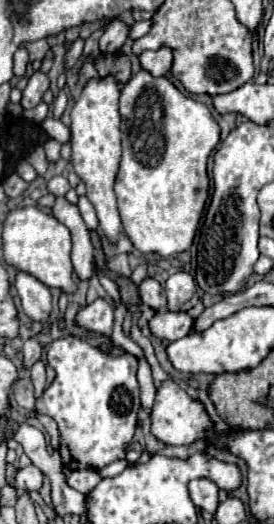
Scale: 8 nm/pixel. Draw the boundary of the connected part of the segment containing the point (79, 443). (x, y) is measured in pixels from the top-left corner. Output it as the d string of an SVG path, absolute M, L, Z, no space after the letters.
M78 337L56 339L46 353L56 377L36 403L36 411L50 415L60 429L60 455L68 469L102 469L126 457L126 445L136 431L140 411L140 385L136 379L138 359L134 355L108 357Z

